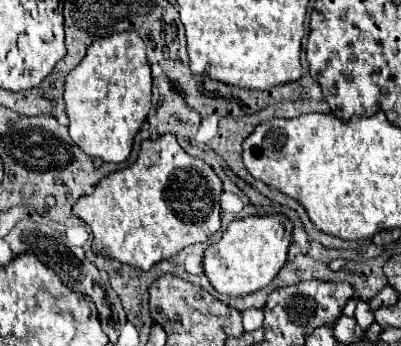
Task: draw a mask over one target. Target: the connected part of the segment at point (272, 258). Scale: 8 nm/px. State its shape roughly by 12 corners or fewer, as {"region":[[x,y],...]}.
{"region":[[281,214],[231,222],[203,254],[219,294],[247,296],[287,262]]}

